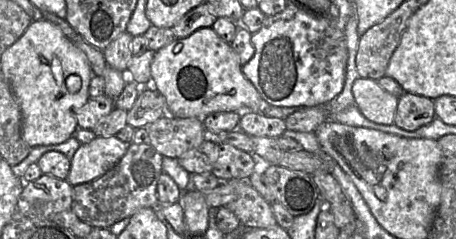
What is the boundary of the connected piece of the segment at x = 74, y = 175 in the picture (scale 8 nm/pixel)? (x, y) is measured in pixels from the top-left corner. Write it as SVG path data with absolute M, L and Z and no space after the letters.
M96 136L89 143L80 144L71 158L71 168L66 180L75 186L102 176L119 162L129 144L116 136Z

